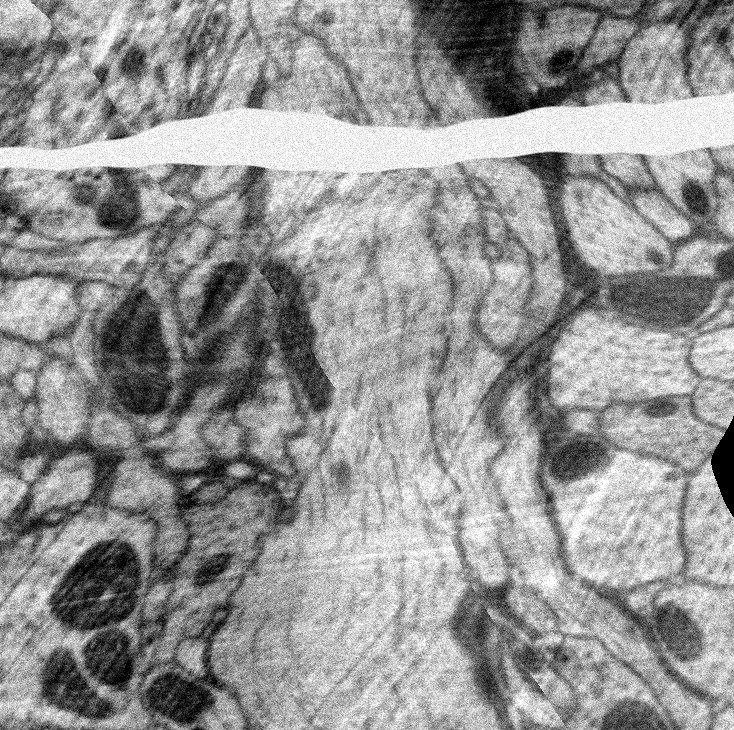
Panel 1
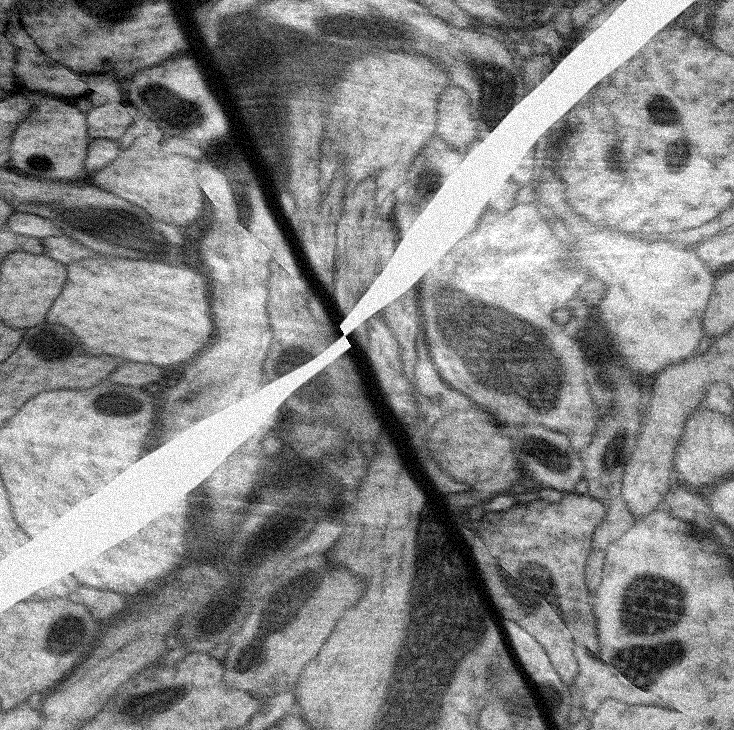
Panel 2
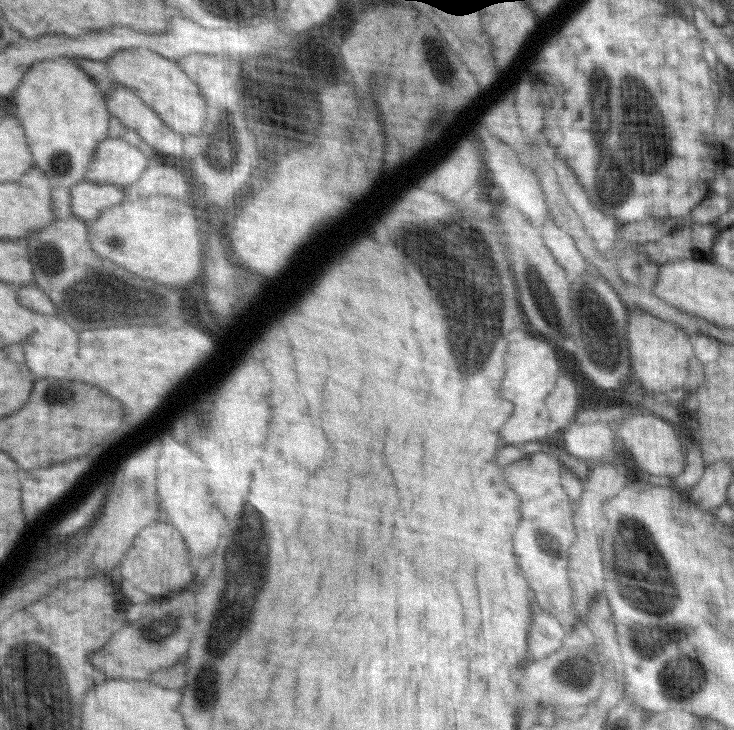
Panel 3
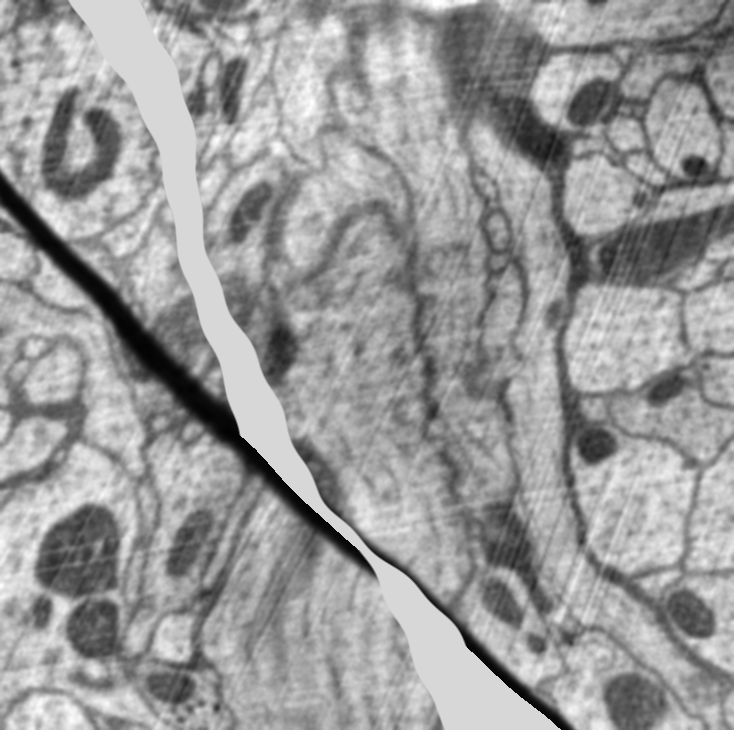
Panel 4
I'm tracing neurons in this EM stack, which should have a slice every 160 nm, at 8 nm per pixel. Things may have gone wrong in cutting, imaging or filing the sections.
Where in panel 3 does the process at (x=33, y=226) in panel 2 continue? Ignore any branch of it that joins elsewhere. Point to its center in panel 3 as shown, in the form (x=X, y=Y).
(x=6, y=261)

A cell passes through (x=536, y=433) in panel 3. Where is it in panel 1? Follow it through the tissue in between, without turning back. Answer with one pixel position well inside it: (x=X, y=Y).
(x=272, y=415)

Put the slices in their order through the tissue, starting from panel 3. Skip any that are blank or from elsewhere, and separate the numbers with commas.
3, 1, 4, 2

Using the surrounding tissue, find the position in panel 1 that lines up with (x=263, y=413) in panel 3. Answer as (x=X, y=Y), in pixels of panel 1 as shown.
(x=454, y=457)

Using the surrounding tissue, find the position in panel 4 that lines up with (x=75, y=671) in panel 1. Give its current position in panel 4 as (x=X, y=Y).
(x=58, y=642)

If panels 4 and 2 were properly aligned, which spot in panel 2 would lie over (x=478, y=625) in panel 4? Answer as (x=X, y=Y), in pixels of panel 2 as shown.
(x=295, y=642)

